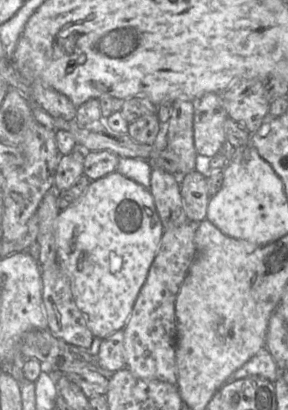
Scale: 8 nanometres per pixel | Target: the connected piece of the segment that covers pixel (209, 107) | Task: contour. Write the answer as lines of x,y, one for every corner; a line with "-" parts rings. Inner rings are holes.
208,93
195,101
193,119
193,138
197,155
211,158
217,154
226,142
224,123
228,115
223,105
222,94

